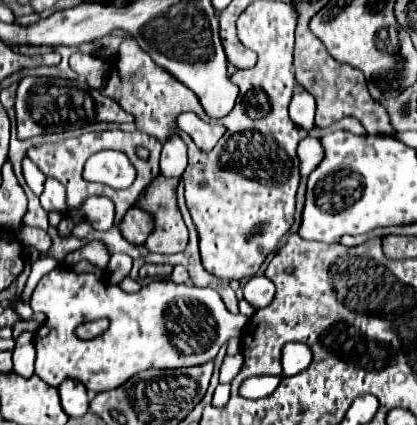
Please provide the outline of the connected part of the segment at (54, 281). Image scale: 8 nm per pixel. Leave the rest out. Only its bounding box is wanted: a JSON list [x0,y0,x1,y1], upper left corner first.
[31,267,247,392]

